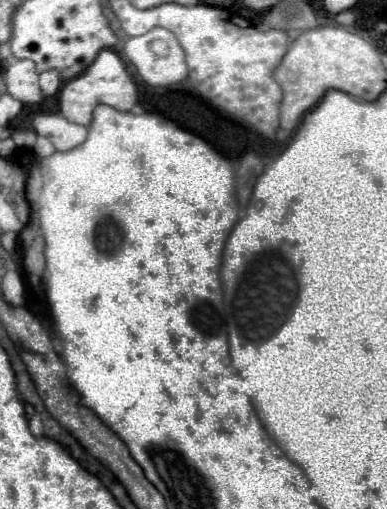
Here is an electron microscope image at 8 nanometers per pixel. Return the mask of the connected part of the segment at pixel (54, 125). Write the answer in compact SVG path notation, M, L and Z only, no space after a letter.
M55 113L37 115L33 119L33 129L37 135L49 137L57 151L75 149L75 145L81 145L87 139L87 127L75 125Z

